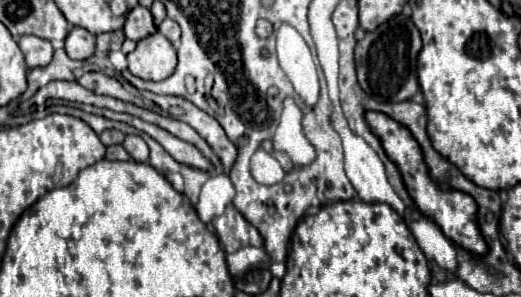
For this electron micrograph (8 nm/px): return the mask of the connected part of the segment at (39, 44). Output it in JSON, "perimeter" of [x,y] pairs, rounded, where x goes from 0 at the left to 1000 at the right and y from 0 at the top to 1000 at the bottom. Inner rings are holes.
{"perimeter":[[[44,118],[36,131],[36,158],[48,185],[52,226],[94,219],[94,205],[102,199],[102,158],[90,131],[79,131],[79,125],[67,125],[67,118]]]}

